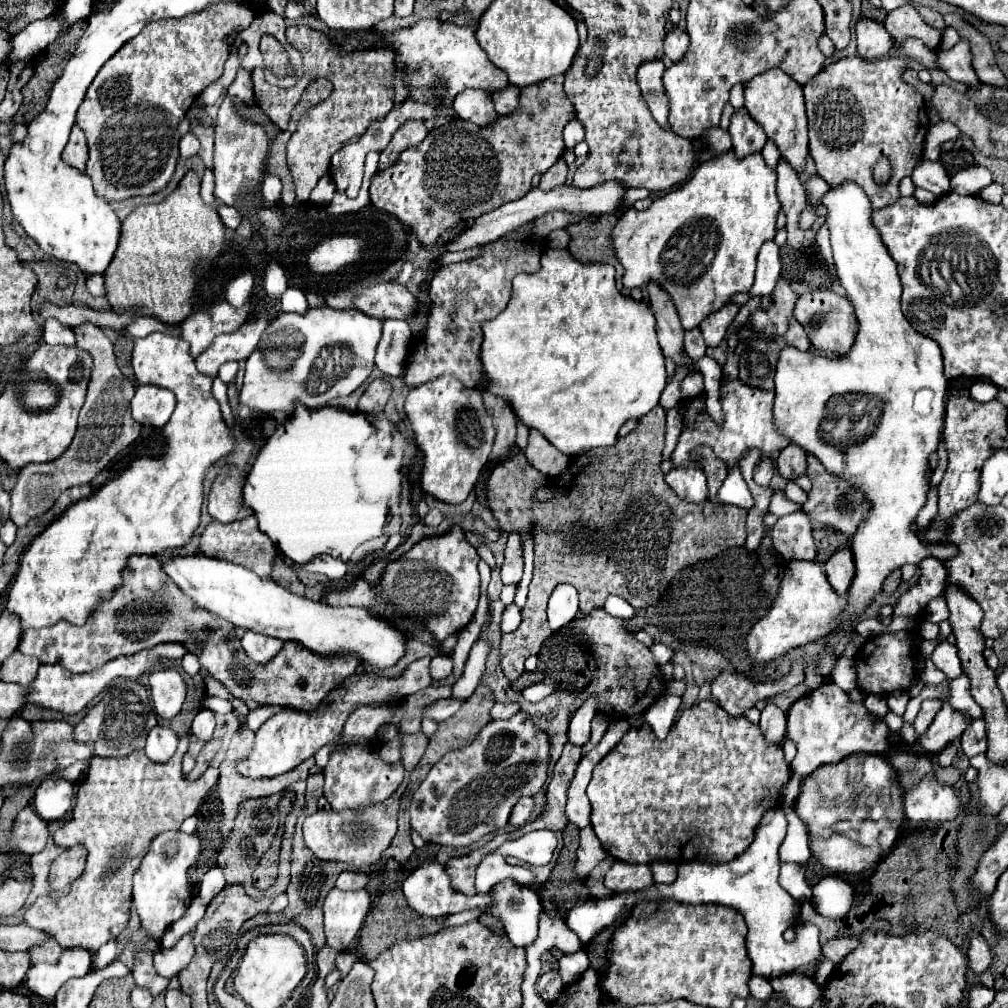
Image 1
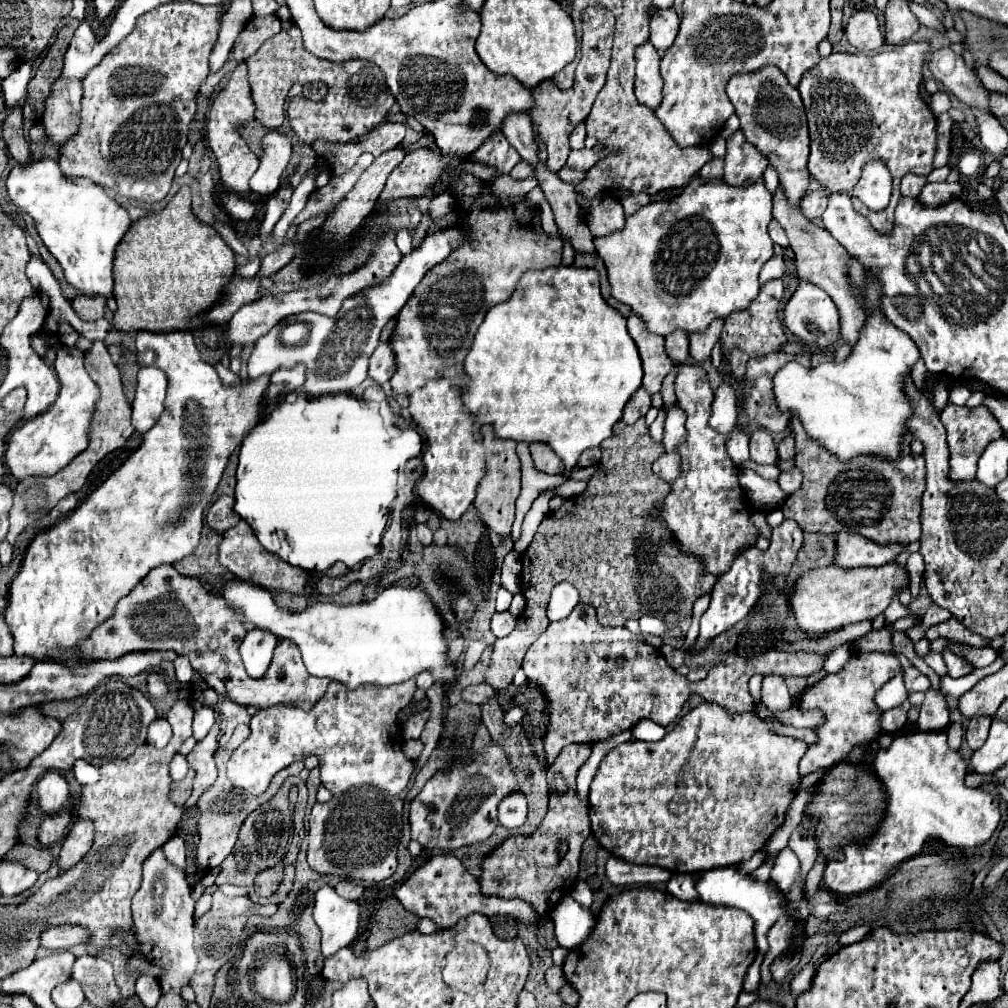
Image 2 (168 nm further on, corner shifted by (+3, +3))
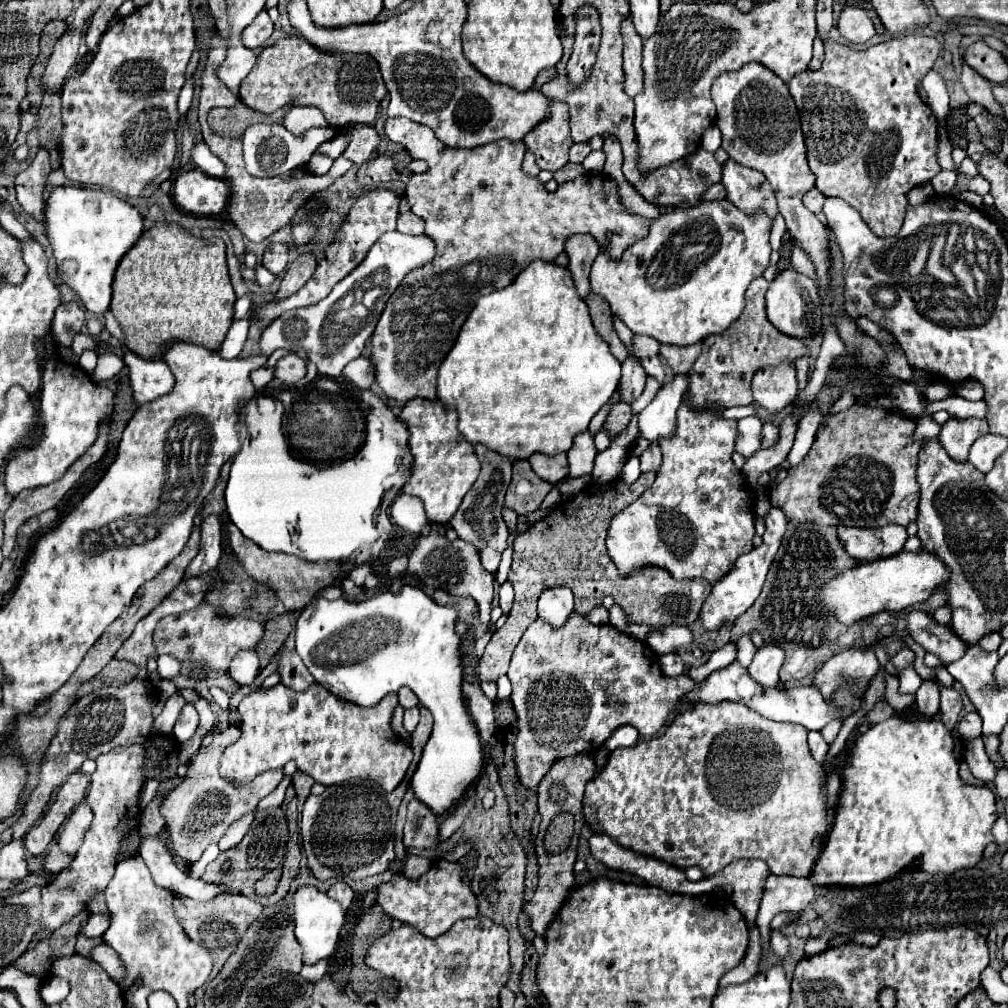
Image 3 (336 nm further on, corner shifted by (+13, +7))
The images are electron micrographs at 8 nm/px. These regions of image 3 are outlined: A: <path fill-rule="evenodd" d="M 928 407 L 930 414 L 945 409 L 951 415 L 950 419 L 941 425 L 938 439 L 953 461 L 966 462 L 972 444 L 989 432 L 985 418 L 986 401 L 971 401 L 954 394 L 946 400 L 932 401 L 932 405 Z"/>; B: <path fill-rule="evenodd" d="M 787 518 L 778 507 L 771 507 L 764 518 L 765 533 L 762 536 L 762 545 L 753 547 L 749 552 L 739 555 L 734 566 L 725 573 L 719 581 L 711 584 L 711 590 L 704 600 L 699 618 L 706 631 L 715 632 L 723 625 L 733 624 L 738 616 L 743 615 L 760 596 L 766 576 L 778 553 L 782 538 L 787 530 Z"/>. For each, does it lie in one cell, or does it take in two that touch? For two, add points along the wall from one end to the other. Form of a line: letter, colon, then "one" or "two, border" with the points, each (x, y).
A: two, border (951, 416), (953, 415), (958, 418), (969, 416), (984, 418)
B: one

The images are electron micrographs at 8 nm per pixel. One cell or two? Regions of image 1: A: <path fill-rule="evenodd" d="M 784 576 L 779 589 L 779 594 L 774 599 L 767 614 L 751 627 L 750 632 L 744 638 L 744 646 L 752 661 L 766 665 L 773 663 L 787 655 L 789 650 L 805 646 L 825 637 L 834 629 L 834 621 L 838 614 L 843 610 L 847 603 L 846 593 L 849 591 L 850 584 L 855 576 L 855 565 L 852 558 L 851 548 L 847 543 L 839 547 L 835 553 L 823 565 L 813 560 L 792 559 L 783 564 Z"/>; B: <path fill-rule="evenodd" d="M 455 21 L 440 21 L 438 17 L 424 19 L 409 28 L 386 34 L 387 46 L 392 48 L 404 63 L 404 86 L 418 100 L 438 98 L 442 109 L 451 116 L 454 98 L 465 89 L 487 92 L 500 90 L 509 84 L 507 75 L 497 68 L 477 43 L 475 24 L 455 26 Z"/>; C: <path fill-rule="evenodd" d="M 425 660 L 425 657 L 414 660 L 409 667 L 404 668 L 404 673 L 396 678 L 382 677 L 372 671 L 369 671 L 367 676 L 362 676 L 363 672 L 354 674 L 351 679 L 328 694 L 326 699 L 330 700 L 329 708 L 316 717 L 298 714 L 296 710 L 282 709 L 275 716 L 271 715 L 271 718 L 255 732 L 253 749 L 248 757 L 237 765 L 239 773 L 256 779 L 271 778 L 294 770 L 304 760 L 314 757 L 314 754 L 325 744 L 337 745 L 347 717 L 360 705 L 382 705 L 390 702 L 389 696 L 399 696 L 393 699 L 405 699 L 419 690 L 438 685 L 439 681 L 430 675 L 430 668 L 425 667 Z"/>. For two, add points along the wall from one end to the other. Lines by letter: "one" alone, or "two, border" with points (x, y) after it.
A: two, border (823, 565), (822, 568), (831, 588), (839, 596), (845, 597)
B: one
C: one

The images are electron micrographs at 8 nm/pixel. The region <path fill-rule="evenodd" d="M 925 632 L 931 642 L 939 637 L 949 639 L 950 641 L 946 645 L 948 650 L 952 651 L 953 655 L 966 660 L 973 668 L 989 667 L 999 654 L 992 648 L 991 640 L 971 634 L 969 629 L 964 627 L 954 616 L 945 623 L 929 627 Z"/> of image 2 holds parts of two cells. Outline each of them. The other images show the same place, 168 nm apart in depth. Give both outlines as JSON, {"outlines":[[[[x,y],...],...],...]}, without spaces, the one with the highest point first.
{"outlines":[[[[954,616],[945,623],[929,627],[925,632],[926,637],[931,642],[939,637],[945,637],[952,642],[960,642],[960,644],[964,644],[964,646],[968,645],[977,648],[992,647],[991,640],[984,639],[979,635],[971,634],[969,629],[964,627],[964,625],[962,625],[958,619],[954,618]]],[[[952,642],[946,645],[949,651],[952,651],[953,655],[961,657],[962,660],[966,660],[973,668],[985,668],[989,667],[991,663],[995,662],[995,659],[999,652],[992,647],[977,648],[973,646],[964,646],[960,642]]]]}

